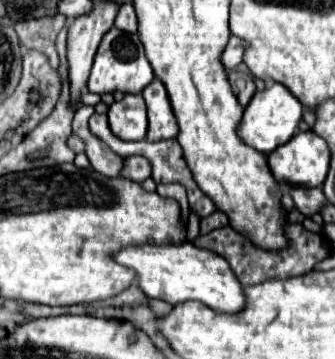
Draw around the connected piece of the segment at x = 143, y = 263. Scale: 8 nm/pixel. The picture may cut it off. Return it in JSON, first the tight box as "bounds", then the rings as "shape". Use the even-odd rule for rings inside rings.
{"bounds":[112,242,244,314],"shape":[[[192,242],[182,244],[142,244],[142,246],[126,246],[112,254],[114,262],[124,264],[136,272],[136,282],[140,290],[148,298],[160,298],[168,304],[178,304],[186,300],[198,300],[210,306],[216,312],[236,314],[244,308],[242,286],[230,270],[228,262],[220,258],[220,254],[212,254],[212,250],[198,248]]]}

